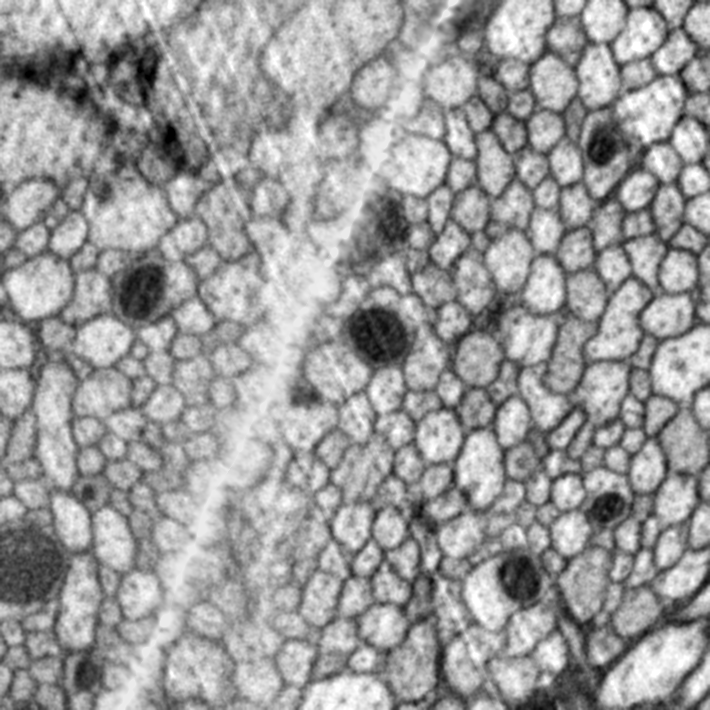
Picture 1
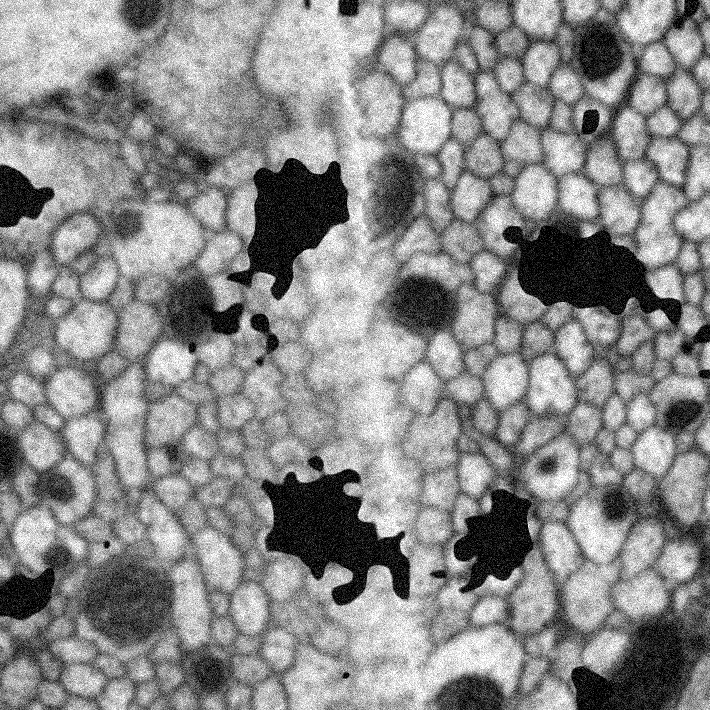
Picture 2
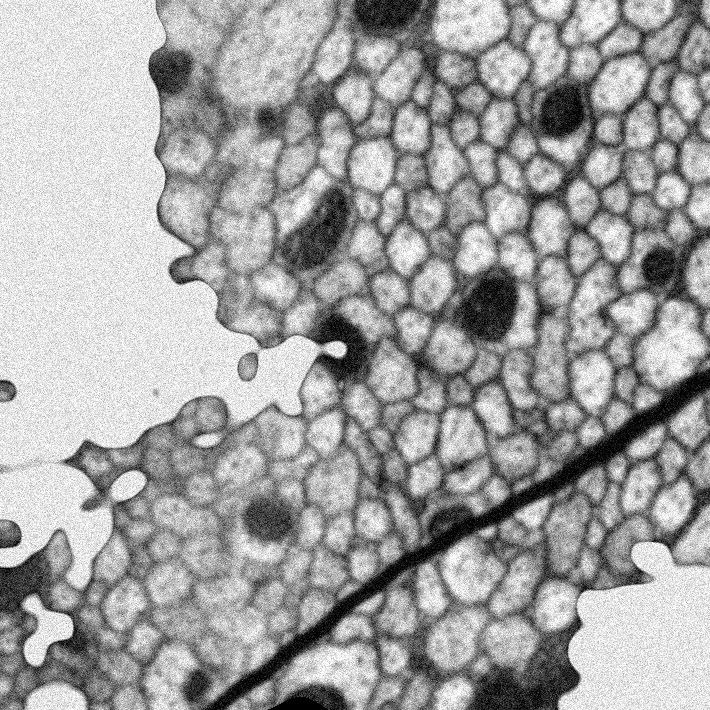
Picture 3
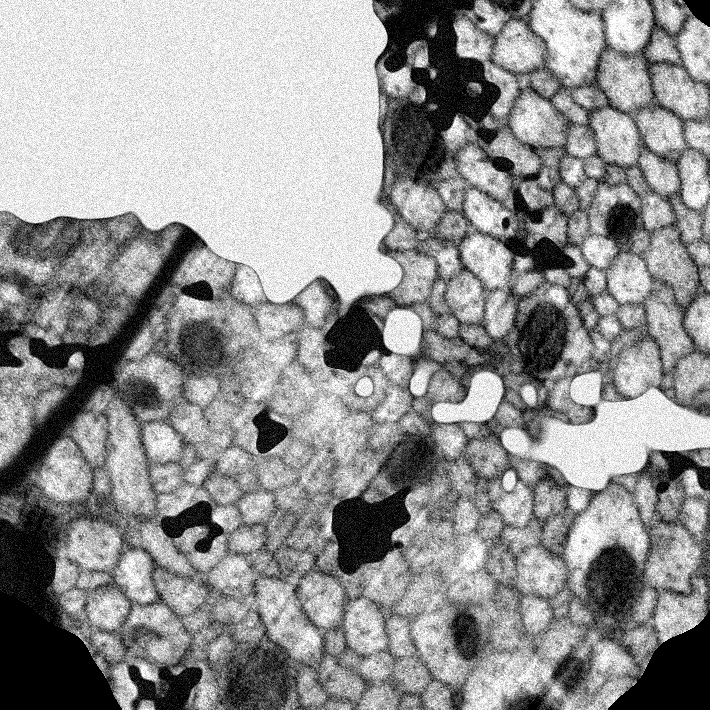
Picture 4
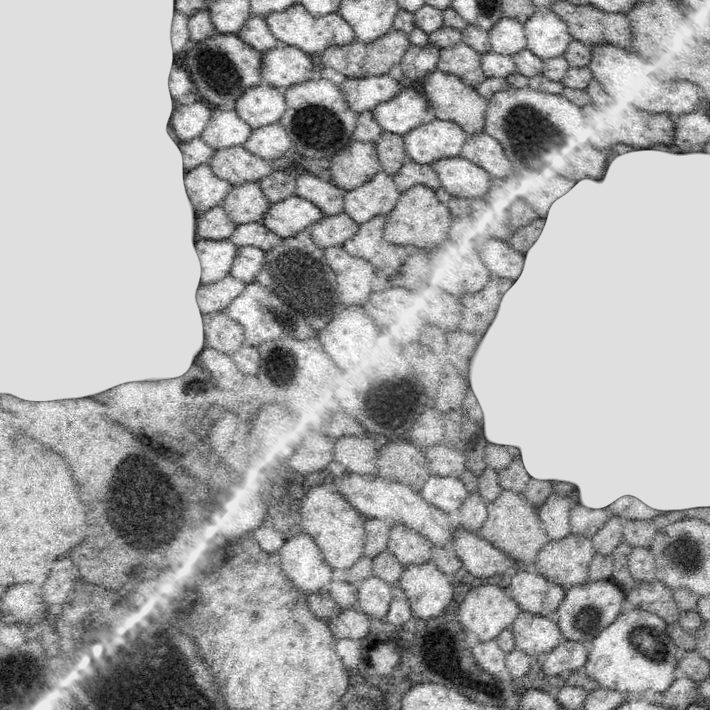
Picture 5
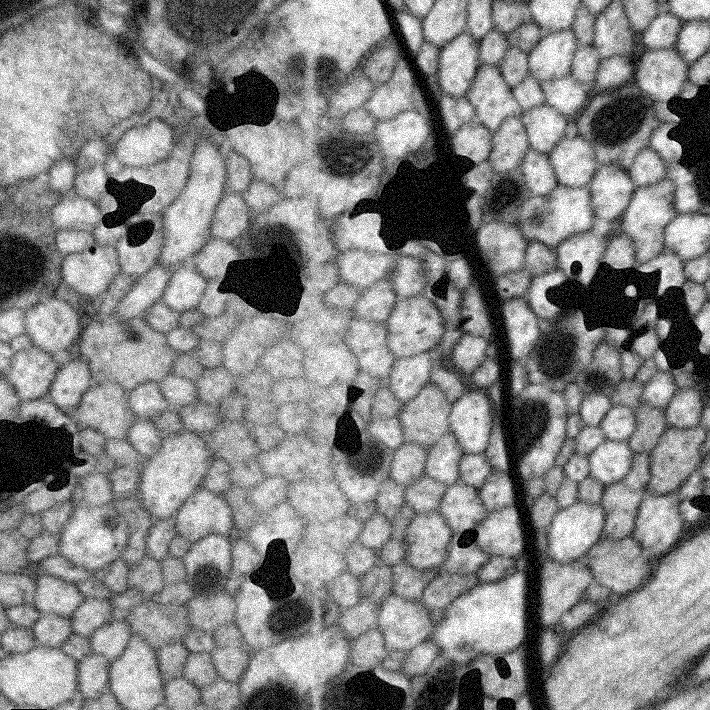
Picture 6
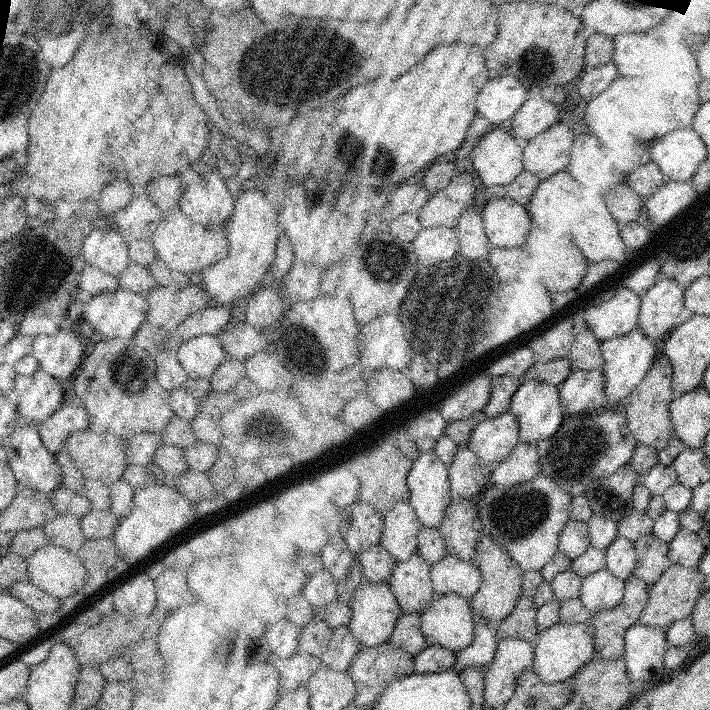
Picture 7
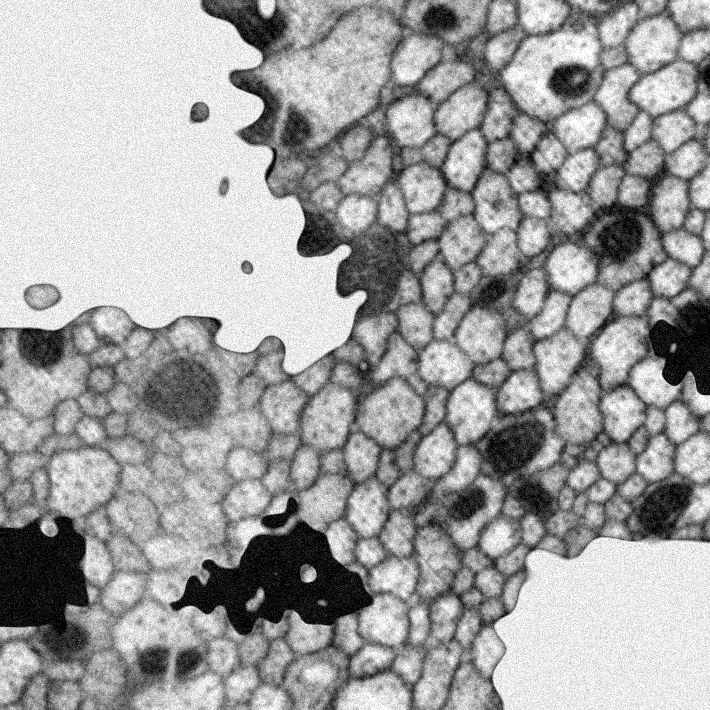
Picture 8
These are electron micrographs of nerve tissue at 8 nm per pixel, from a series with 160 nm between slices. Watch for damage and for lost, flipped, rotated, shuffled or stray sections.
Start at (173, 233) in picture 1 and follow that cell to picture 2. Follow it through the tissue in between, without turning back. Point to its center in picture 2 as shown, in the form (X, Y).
(222, 247)

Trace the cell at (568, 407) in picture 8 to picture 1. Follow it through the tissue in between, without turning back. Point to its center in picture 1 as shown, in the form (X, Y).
(569, 365)

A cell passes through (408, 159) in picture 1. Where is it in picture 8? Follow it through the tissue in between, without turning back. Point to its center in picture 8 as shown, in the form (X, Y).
(424, 187)

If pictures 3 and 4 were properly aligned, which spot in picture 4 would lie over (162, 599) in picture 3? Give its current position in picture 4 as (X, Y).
(384, 596)

